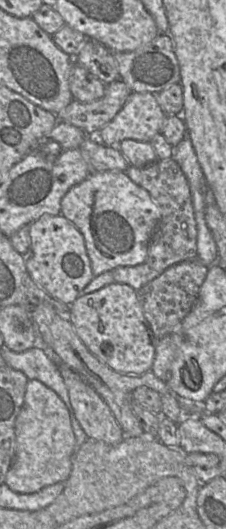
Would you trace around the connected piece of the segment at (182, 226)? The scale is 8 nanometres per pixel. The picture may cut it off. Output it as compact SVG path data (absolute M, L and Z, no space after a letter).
M172 159L156 160L141 169L140 185L148 191L160 209L160 220L151 237L145 263L162 273L168 267L197 258L197 227L190 186L178 163Z

